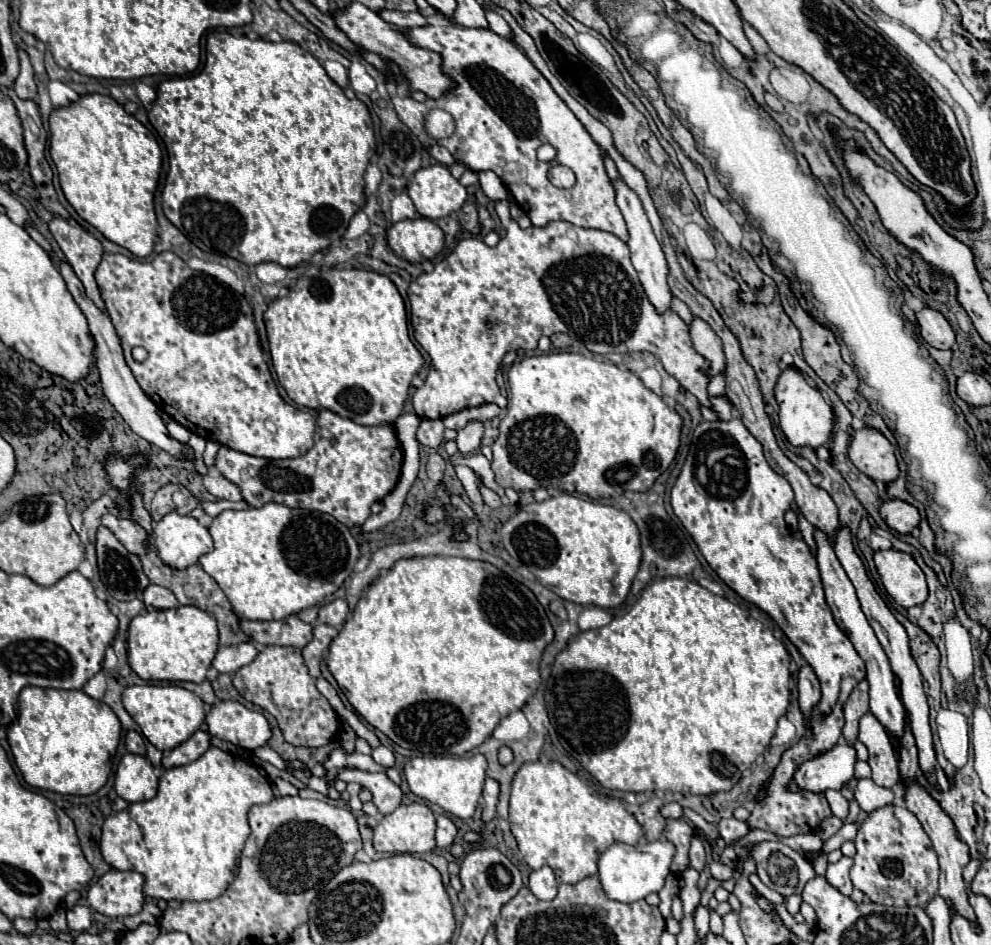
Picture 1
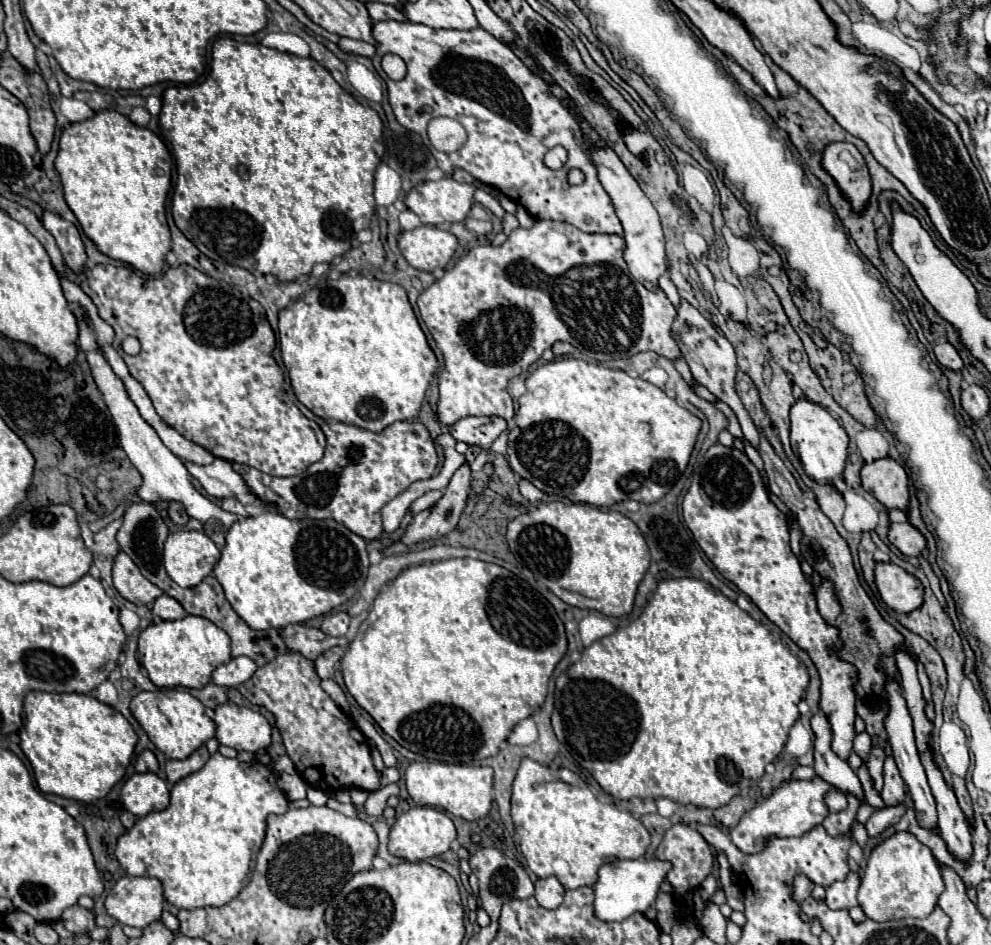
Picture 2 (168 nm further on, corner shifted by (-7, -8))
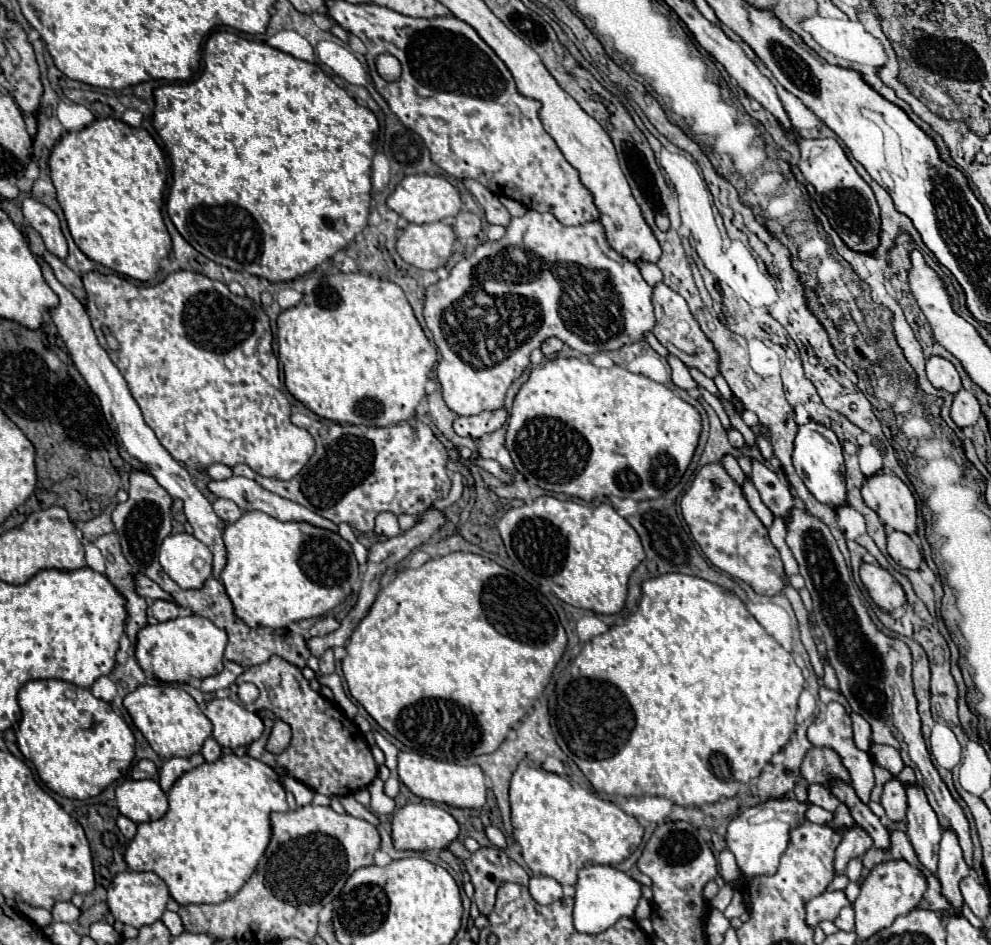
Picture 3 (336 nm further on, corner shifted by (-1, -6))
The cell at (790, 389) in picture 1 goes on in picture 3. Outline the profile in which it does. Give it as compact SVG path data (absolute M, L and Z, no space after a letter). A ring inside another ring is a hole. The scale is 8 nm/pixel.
M810 420L802 426L798 426L796 438L794 438L794 452L792 462L796 468L796 474L802 478L806 488L824 504L840 506L846 502L846 484L844 484L844 460L842 460L842 446L836 438L836 434L826 428L824 424Z

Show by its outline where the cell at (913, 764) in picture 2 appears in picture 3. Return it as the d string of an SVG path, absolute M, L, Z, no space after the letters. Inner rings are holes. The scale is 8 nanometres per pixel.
M920 784L904 786L908 796L908 814L906 814L906 834L924 866L936 872L938 864L938 842L940 842L940 824L934 808L920 788Z

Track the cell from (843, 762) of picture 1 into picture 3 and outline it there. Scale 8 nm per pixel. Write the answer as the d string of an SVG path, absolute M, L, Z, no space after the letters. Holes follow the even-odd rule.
M786 796L768 798L766 802L746 808L728 824L726 844L728 850L736 856L738 868L746 878L776 872L778 860L790 844L790 832L806 820L806 810L810 806L812 806L810 802L800 802L796 798L786 798Z

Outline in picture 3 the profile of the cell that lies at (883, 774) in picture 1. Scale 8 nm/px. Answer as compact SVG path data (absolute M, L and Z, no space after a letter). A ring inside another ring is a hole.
M892 778L890 782L884 784L880 804L884 806L886 816L892 822L900 822L906 818L906 792L904 792L904 786L900 784L898 778Z

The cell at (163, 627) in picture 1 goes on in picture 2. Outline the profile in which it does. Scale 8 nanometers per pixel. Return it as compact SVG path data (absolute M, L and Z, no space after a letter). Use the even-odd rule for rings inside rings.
M186 616L172 622L150 624L138 638L140 664L158 688L204 688L216 666L230 662L228 634L202 616Z

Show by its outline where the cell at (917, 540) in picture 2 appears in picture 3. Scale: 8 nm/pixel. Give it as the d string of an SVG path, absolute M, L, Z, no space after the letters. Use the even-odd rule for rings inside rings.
M892 530L888 534L888 554L898 564L902 564L904 568L910 568L910 570L916 570L922 560L922 554L920 554L920 548L916 546L916 542L908 534L898 532L898 530Z

